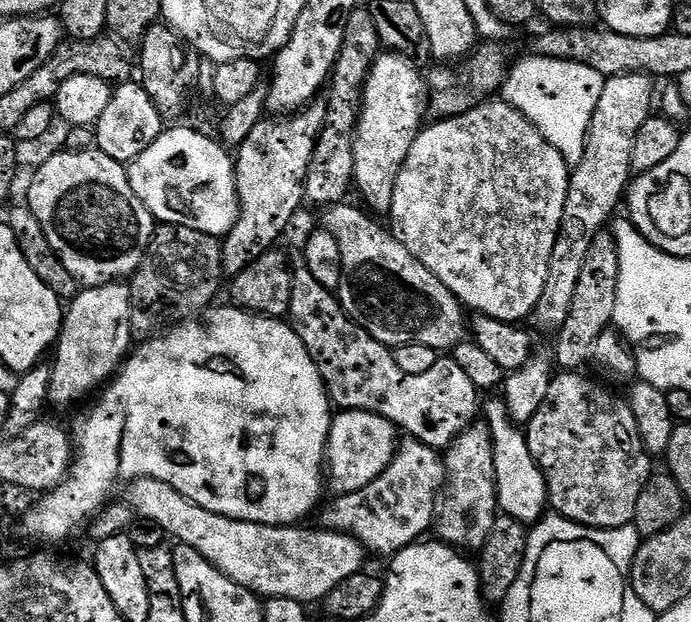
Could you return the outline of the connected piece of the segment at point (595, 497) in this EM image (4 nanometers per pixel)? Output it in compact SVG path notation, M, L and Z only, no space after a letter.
M564 370L553 375L542 406L538 406L536 415L527 421L528 449L544 475L548 503L555 515L565 516L567 520L585 524L588 528L621 528L631 525L634 510L638 510L638 497L646 482L654 475L653 457L644 448L638 434L638 422L627 399L623 395L615 396L611 387L603 383L595 384L580 375L584 374L576 370Z

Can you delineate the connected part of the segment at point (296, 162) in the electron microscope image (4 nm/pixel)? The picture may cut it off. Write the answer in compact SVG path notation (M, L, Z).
M309 103L303 111L291 118L260 120L258 126L254 126L254 130L250 130L250 134L241 142L235 153L234 167L236 169L236 192L240 196L240 217L236 220L235 227L222 240L224 270L229 277L234 277L242 270L246 270L246 266L254 263L263 252L269 251L275 245L272 243L283 234L284 227L295 218L300 203L305 203L308 167L312 161L318 137L317 126L323 125L327 118L325 105L316 103Z

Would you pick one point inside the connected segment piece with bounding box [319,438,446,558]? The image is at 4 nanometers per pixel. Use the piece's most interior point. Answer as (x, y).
(391, 513)

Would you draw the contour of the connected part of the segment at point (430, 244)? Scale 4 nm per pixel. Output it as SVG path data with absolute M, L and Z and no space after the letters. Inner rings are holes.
M500 98L489 99L461 116L440 118L432 123L436 124L429 123L418 134L414 146L410 146L410 154L406 154L406 162L394 186L394 206L390 220L396 223L395 231L398 238L404 243L406 250L410 250L410 254L414 254L414 258L418 258L418 262L422 262L422 266L430 270L430 274L437 276L455 294L461 305L469 309L472 307L473 313L482 316L509 322L524 322L527 316L529 319L535 313L536 304L542 298L542 290L546 286L550 250L554 250L556 235L560 233L562 214L566 210L570 166L562 158L562 154L558 154L558 150L554 150L554 146L550 146L550 142L544 140L544 135L517 108Z

